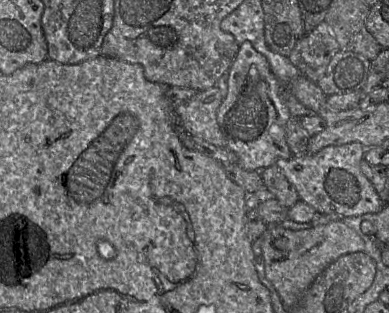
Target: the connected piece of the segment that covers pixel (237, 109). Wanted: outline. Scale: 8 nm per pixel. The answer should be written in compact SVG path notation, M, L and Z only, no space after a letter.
M249 41L239 49L228 70L227 95L217 109L217 123L226 147L238 157L238 165L248 171L262 171L279 159L290 159L286 126L291 118L282 96L282 86L270 69L268 60Z

